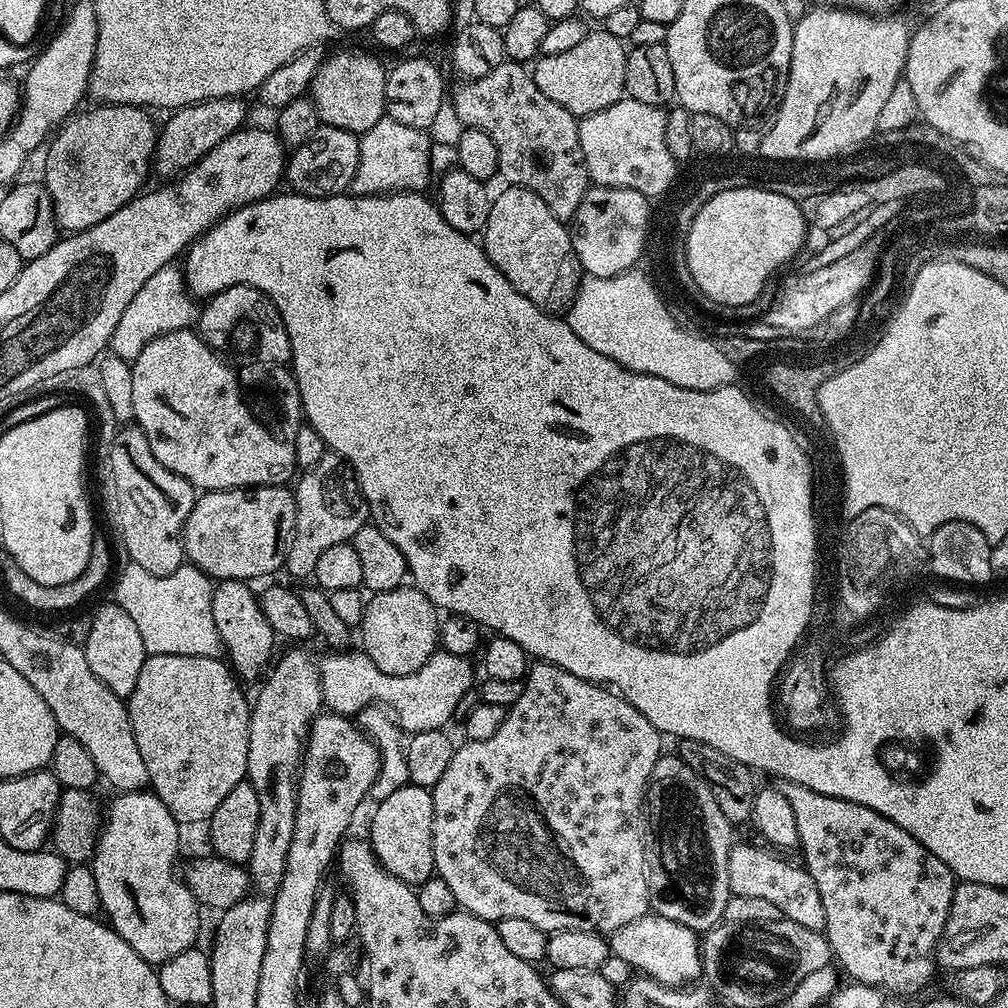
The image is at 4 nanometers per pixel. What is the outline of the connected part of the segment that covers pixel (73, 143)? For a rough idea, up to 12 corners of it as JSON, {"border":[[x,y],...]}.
{"border":[[135,104],[92,107],[51,137],[42,183],[57,229],[140,195],[158,128]]}

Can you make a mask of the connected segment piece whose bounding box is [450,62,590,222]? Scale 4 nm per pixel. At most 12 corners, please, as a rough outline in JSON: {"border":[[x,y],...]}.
{"border":[[505,62],[451,89],[499,175],[571,221],[590,187],[580,125]]}

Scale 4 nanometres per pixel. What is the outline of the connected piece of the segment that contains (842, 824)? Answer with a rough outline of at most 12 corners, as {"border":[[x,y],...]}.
{"border":[[778,787],[849,981],[914,996],[958,883],[870,806]]}

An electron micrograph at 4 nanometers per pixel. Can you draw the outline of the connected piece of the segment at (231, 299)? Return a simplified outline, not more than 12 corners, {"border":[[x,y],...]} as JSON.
{"border":[[235,284],[199,309],[200,337],[213,349],[248,324],[261,361],[292,358],[286,326],[267,296]]}

